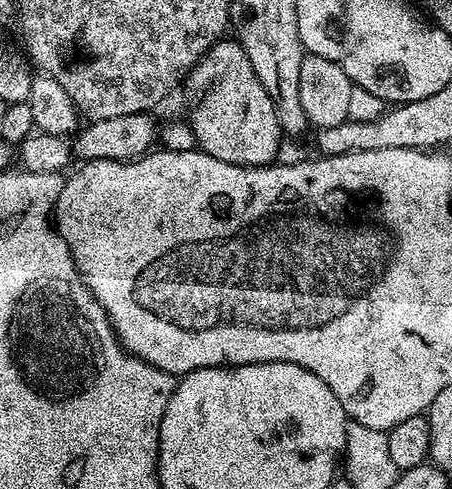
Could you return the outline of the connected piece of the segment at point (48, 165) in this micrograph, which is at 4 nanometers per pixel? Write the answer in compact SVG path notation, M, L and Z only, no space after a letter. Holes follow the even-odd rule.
M142 113L94 119L86 124L87 127L85 129L83 127L72 140L62 135L34 132L19 145L20 164L31 172L60 172L70 163L73 153L78 158L77 160L84 162L92 159L129 162L142 157L154 146L157 127L156 124L153 125L153 117L152 114ZM70 142L73 142L73 149Z

